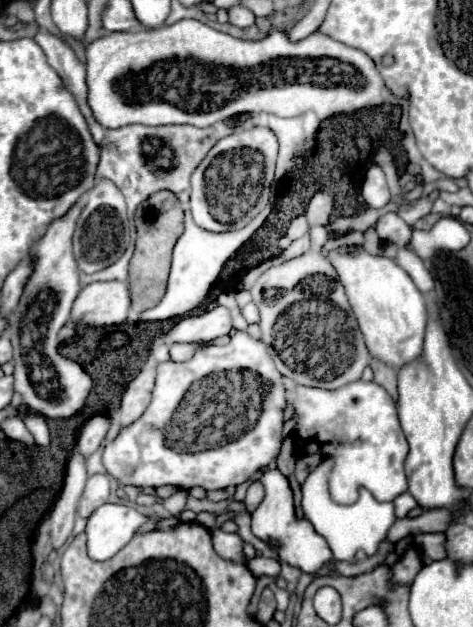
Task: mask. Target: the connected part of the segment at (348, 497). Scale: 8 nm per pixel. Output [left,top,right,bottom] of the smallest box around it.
[290,381,418,517]

